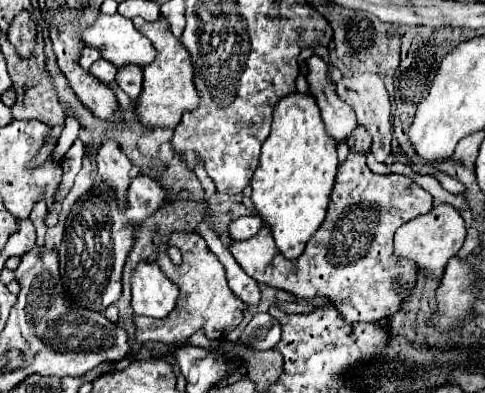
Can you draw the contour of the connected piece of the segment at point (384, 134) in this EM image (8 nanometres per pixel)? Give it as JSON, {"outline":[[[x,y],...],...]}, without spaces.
{"outline":[[[356,74],[350,78],[342,78],[342,82],[336,86],[336,92],[340,94],[340,98],[354,108],[358,124],[366,128],[366,132],[372,136],[372,154],[378,162],[384,162],[390,154],[390,144],[392,144],[392,122],[390,122],[390,96],[386,92],[384,82],[380,80],[378,74]]]}

